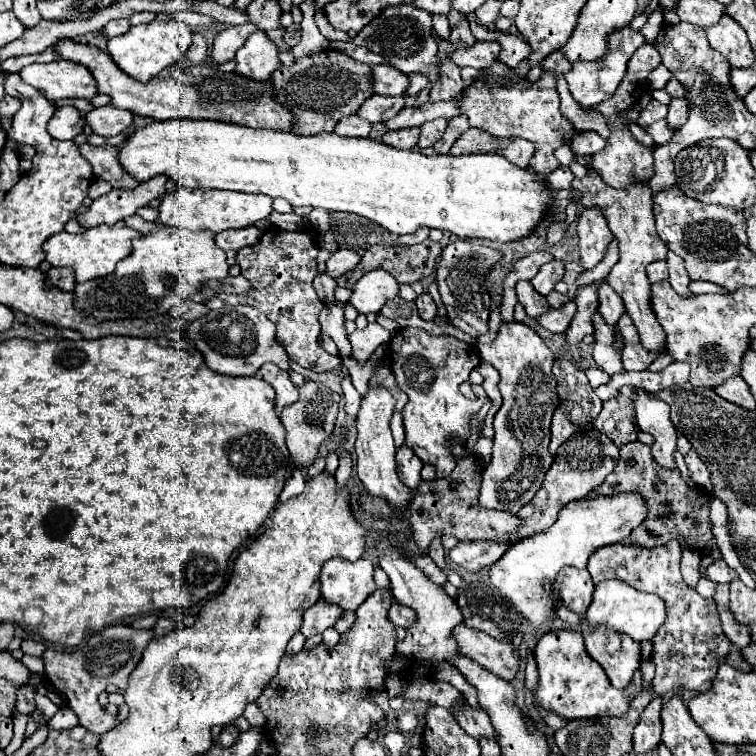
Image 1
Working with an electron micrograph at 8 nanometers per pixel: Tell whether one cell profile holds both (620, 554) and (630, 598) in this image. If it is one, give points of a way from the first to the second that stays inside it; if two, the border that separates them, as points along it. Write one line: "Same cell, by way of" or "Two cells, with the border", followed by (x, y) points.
Two cells, with the border (595, 585), (610, 579), (620, 580), (625, 582), (625, 584), (635, 587), (638, 591), (658, 595), (660, 599), (664, 600), (666, 620), (650, 642)

